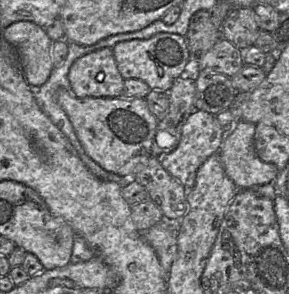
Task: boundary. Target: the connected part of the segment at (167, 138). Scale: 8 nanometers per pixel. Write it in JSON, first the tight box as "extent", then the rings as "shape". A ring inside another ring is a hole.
{"extent":[152,74,196,157],"shape":[[[185,74],[173,82],[169,90],[169,110],[158,122],[152,145],[152,156],[163,157],[177,148],[181,139],[182,127],[196,110],[195,80],[196,74]]]}

